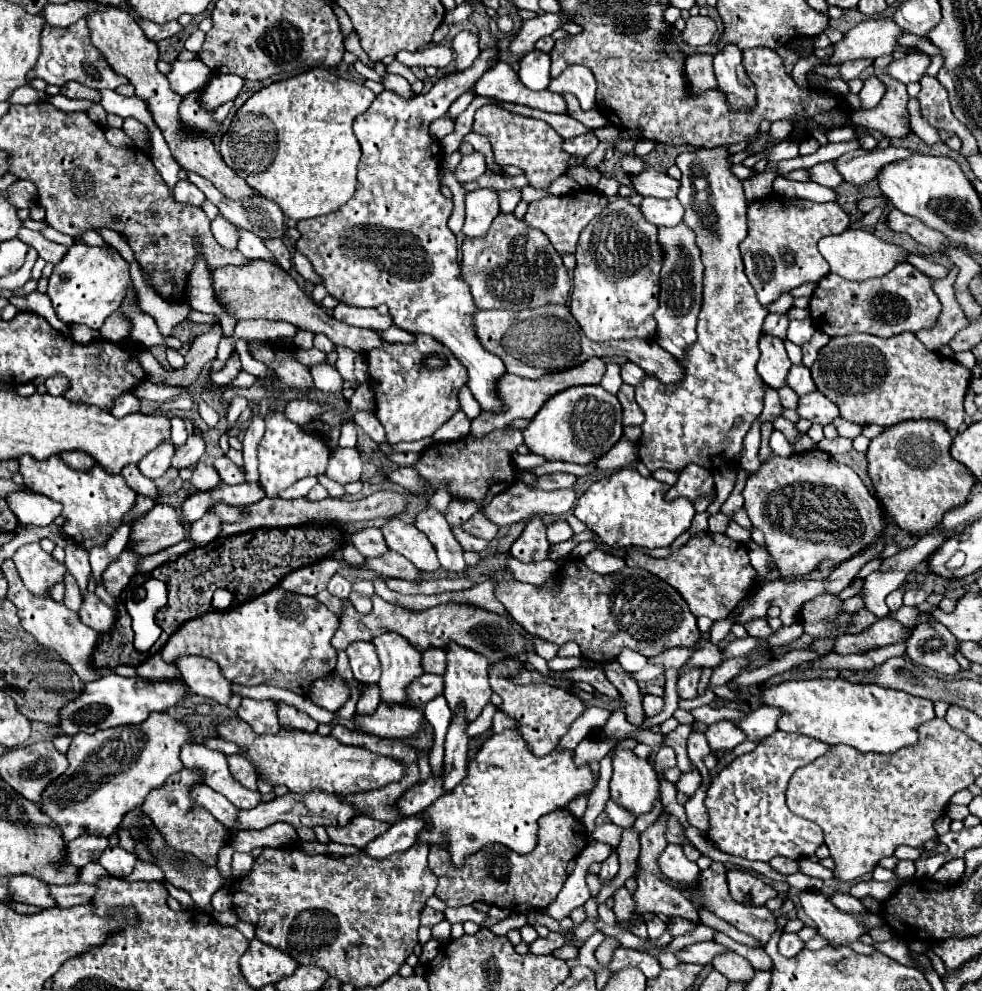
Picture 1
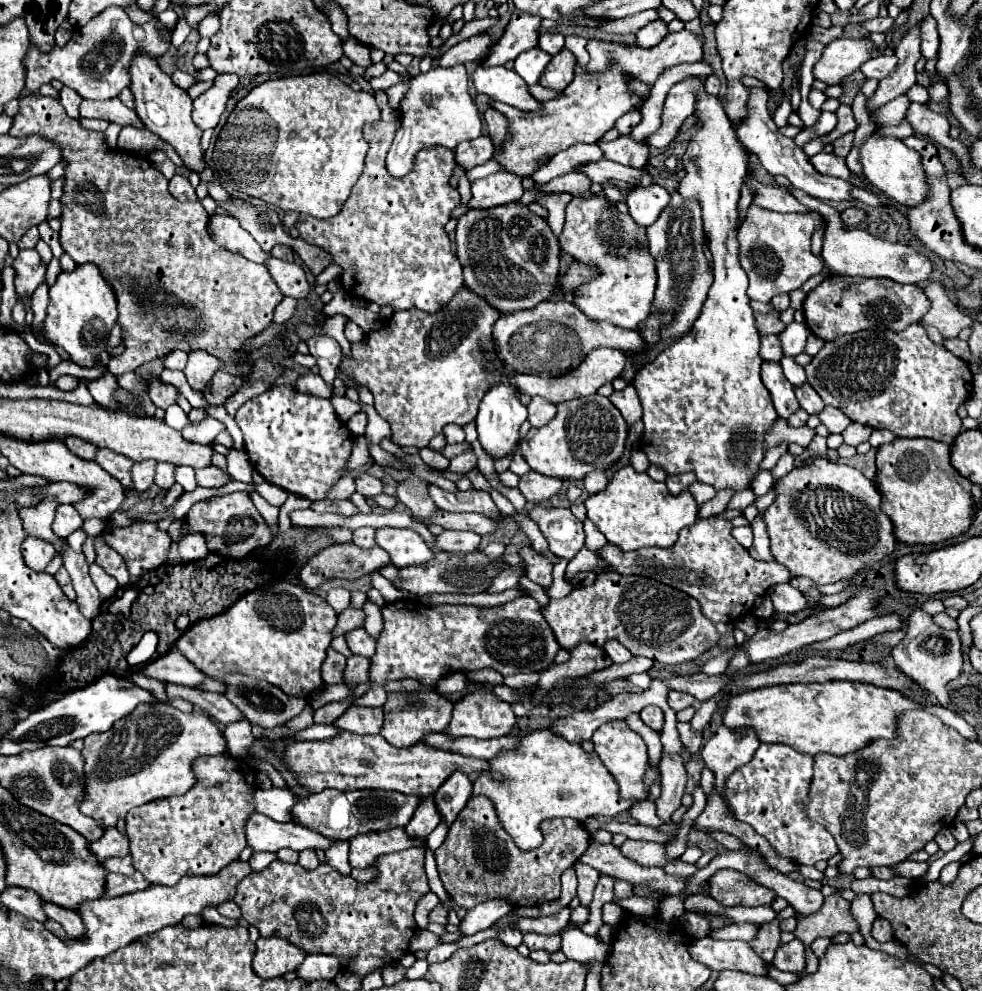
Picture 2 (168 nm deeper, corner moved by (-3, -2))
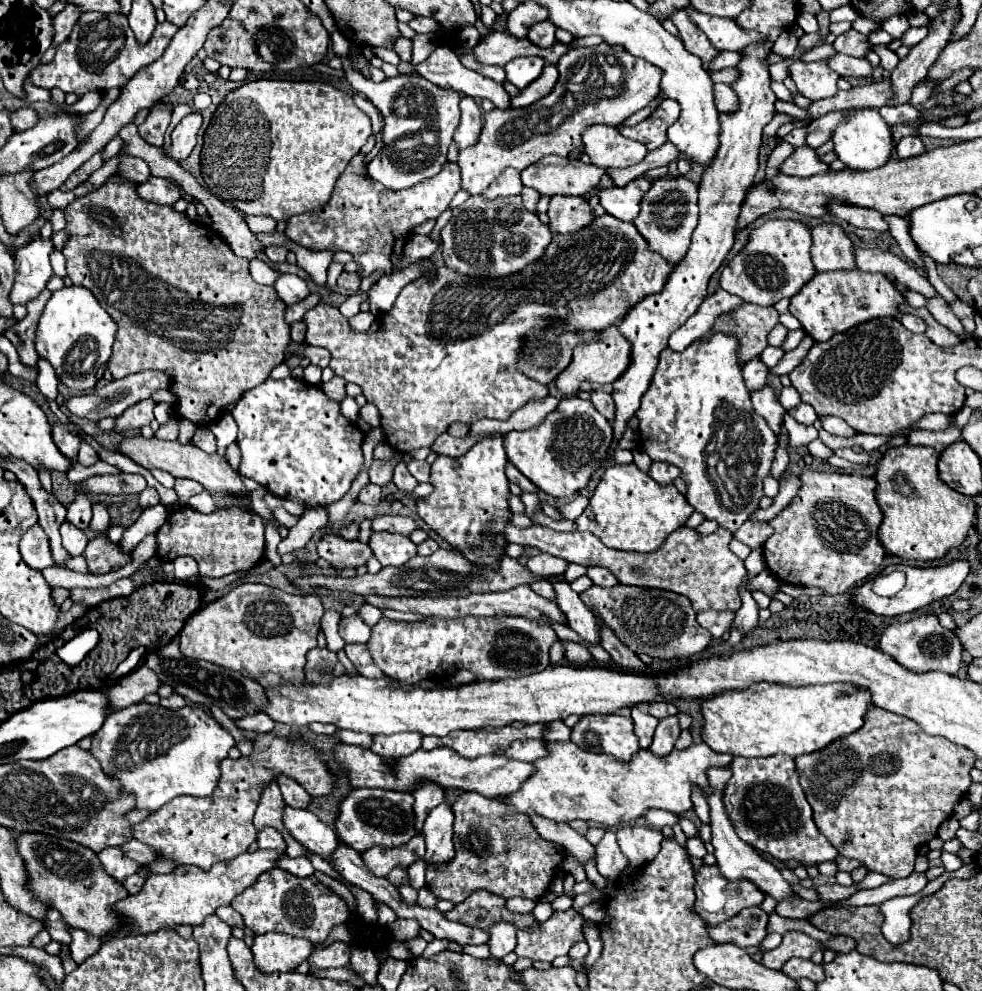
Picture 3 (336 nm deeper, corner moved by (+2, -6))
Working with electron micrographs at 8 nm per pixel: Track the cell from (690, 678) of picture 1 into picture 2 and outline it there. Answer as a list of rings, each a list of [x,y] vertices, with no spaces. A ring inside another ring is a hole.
[[[672,690],[672,692],[668,694],[668,704],[670,704],[670,708],[674,708],[676,712],[678,712],[678,710],[684,710],[684,708],[690,708],[694,700],[696,700],[696,698],[690,696],[690,694],[686,694],[686,692],[676,692],[676,690]]]

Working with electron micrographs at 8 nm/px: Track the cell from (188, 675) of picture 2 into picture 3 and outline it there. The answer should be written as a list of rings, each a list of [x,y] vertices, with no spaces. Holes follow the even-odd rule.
[[[141,664],[137,670],[123,676],[115,686],[107,690],[107,706],[113,710],[123,710],[131,704],[139,704],[147,694],[159,688],[159,678]]]

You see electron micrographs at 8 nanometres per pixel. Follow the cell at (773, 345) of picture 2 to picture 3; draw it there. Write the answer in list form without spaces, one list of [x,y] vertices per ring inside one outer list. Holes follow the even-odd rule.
[[[759,358],[751,360],[751,364],[743,366],[743,380],[751,394],[761,390],[767,384],[767,366],[759,364]]]

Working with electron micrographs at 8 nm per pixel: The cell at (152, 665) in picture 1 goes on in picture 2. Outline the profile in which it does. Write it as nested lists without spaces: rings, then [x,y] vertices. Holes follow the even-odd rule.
[[[164,682],[164,686],[166,686],[168,702],[172,702],[176,698],[188,700],[192,706],[198,706],[202,712],[206,712],[208,716],[212,716],[220,724],[230,724],[230,722],[242,718],[242,712],[224,694],[204,692],[198,688],[190,688],[190,686],[182,686],[182,684],[170,684],[170,682]]]

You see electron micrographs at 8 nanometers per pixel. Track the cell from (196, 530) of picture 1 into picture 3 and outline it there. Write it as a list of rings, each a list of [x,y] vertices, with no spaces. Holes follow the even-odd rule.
[[[189,556],[175,558],[175,560],[173,560],[173,564],[175,564],[173,574],[175,574],[175,578],[177,578],[177,580],[185,582],[185,580],[189,580],[189,578],[195,578],[195,576],[197,576],[197,564],[195,564],[195,560],[193,560],[193,558],[189,558]]]

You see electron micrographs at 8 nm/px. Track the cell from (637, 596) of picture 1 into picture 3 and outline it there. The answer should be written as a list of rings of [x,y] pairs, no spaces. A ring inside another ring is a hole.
[[[617,584],[613,588],[591,586],[581,594],[581,600],[589,608],[597,610],[605,624],[615,630],[619,640],[623,640],[623,644],[635,654],[645,652],[651,658],[661,660],[691,658],[693,654],[703,652],[711,640],[711,634],[697,624],[691,602],[681,594]]]

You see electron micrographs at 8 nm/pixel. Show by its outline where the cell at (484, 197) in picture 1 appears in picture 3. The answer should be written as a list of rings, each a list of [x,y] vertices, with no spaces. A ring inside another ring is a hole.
[[[505,168],[501,176],[487,188],[487,192],[483,192],[483,198],[493,200],[499,196],[515,196],[515,194],[521,194],[521,188],[523,184],[521,184],[519,172],[515,168]]]

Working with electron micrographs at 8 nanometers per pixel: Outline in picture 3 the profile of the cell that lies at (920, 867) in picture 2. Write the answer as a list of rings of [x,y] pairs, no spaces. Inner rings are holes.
[[[869,872],[859,884],[857,884],[857,890],[865,890],[865,888],[877,888],[881,884],[889,882],[889,876],[883,876],[879,872]]]

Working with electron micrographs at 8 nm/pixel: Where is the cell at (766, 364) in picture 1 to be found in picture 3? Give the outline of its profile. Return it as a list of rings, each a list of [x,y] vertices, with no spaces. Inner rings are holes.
[[[771,386],[763,388],[763,392],[751,394],[751,402],[753,402],[755,414],[759,414],[761,418],[765,418],[765,420],[767,420],[767,426],[769,426],[775,434],[779,434],[785,410],[779,408],[779,400],[775,398],[775,392],[771,390]]]

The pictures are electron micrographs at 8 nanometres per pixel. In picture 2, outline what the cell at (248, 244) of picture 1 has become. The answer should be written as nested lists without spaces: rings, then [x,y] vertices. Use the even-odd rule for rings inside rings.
[[[268,256],[264,266],[268,268],[270,276],[274,278],[274,282],[278,284],[278,288],[284,296],[306,298],[310,294],[310,284],[306,280],[306,272],[302,266],[298,266],[294,262],[278,260],[274,256]]]

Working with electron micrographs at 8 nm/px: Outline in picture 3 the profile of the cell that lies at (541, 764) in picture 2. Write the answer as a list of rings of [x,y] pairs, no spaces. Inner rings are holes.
[[[573,742],[549,744],[551,756],[533,762],[537,772],[527,778],[523,786],[507,796],[507,804],[519,812],[535,808],[541,816],[555,822],[569,822],[575,818],[593,820],[603,826],[617,826],[641,818],[651,808],[663,808],[677,816],[691,810],[691,794],[697,786],[703,796],[713,788],[707,782],[707,770],[713,766],[731,764],[731,754],[715,754],[707,744],[691,744],[685,750],[673,750],[669,756],[655,756],[649,750],[639,750],[629,762],[615,760],[607,754],[585,752]]]

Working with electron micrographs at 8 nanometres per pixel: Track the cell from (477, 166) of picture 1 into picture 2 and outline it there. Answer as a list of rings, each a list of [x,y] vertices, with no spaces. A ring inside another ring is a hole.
[[[480,136],[480,138],[476,138],[476,140],[458,144],[458,146],[454,148],[456,162],[458,162],[462,168],[466,168],[466,170],[470,170],[470,168],[474,168],[474,166],[478,166],[478,164],[488,162],[488,160],[492,158],[492,154],[494,154],[494,146],[492,146],[492,142],[488,140],[488,136]]]

